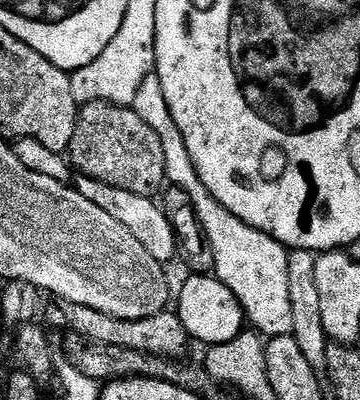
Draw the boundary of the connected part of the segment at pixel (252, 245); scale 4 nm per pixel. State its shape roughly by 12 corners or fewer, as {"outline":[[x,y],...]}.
{"outline":[[148,76],[133,111],[159,134],[168,183],[191,194],[215,275],[262,337],[293,331],[289,252],[203,186]]}

